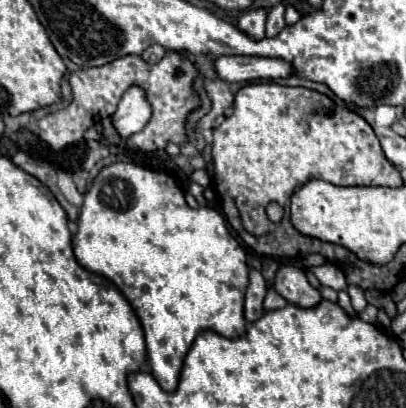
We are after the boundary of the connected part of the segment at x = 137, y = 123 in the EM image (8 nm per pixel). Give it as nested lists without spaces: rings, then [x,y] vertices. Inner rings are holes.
[[[132,86],[122,96],[118,110],[112,116],[112,124],[118,132],[118,136],[130,138],[132,134],[140,132],[146,126],[146,122],[150,120],[150,114],[152,114],[152,110],[150,110],[150,104],[144,98],[142,88]]]

